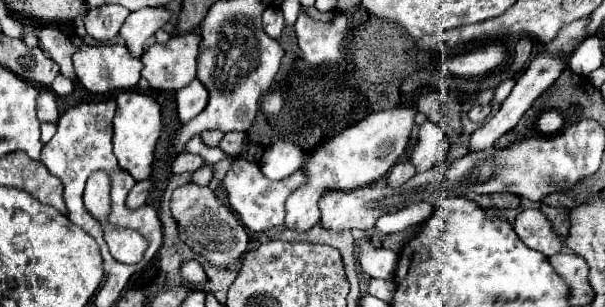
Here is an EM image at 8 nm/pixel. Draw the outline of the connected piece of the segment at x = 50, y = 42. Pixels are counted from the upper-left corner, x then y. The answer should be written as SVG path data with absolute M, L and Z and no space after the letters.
M41 27L37 33L37 39L39 39L39 45L51 55L51 59L61 67L63 75L67 75L71 81L77 81L73 73L73 63L71 63L71 55L75 53L75 49L69 43L69 39L55 27Z

